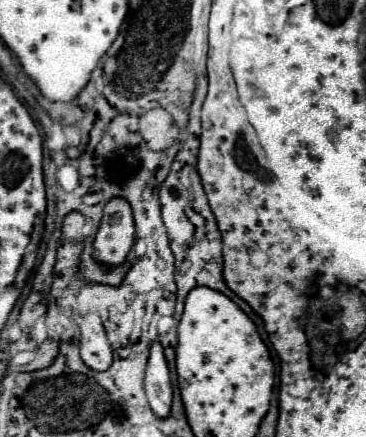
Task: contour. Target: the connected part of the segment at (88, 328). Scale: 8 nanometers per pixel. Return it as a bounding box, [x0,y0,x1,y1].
[80,311,112,371]

